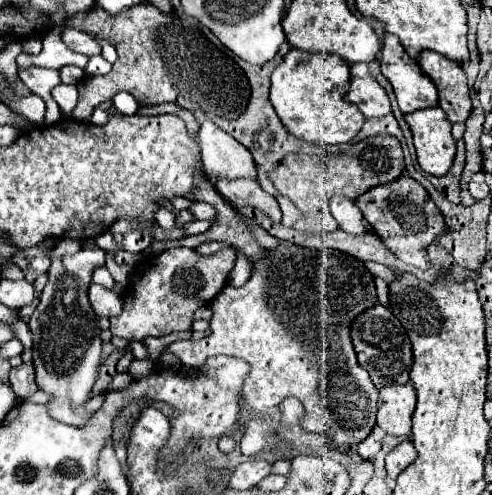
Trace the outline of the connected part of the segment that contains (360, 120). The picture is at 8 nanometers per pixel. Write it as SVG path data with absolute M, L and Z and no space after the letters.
M292 48L272 72L270 102L290 134L312 144L350 142L364 124L364 114L346 100L350 88L350 64L328 52L304 52Z

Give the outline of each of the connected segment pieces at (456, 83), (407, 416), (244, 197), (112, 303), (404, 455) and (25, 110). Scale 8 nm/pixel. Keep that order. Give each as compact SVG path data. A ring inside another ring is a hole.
M426 52L418 64L422 72L436 84L438 106L446 112L446 120L452 124L466 122L472 112L472 104L462 66L444 60L444 56L436 56L436 52Z
M412 384L384 386L378 394L376 426L390 436L408 436L416 408L416 390Z
M214 180L216 190L232 204L232 206L250 206L260 212L264 212L268 218L272 218L276 224L282 220L280 206L274 196L266 194L256 180Z
M90 284L90 304L92 304L92 310L98 314L98 316L106 316L106 318L112 318L112 316L118 316L122 312L122 296L100 286L100 284Z
M404 440L392 452L386 454L386 472L388 472L388 476L396 478L414 460L416 460L416 448L410 440Z
M30 94L30 96L26 96L26 98L12 100L12 104L8 104L8 106L12 106L16 112L24 114L30 122L34 122L34 124L38 124L38 126L40 126L40 124L44 124L46 104L44 104L44 100L42 100L40 96Z

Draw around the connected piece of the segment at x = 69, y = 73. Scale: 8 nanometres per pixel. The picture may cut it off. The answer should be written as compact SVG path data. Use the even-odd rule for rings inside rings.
M62 66L60 68L60 80L64 84L76 84L84 78L84 70L78 66Z

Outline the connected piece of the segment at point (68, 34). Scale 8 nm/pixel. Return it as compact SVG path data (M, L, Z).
M64 28L62 40L64 40L64 44L70 50L80 52L80 54L86 54L86 56L94 56L94 54L100 54L102 52L98 40L92 34L82 32L82 30L76 30L76 28Z

